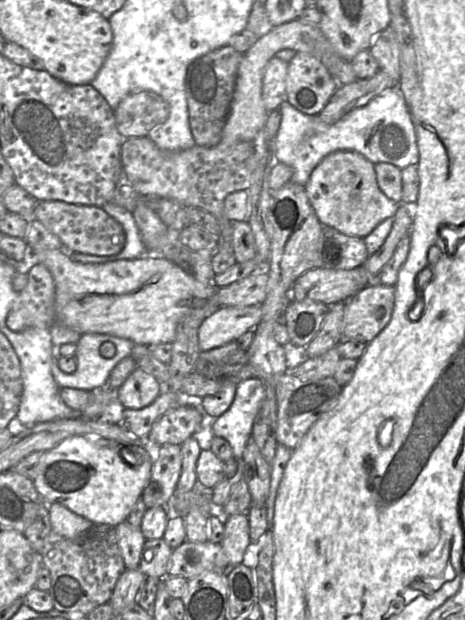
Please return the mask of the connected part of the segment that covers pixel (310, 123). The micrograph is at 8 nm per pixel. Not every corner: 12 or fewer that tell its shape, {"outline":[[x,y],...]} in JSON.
{"outline":[[385,89],[333,124],[287,100],[270,142],[305,185],[332,152],[417,165],[409,108]]}

